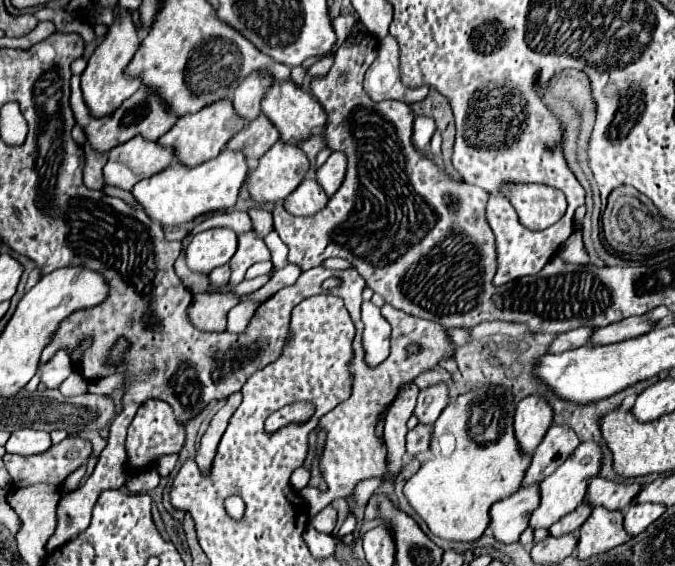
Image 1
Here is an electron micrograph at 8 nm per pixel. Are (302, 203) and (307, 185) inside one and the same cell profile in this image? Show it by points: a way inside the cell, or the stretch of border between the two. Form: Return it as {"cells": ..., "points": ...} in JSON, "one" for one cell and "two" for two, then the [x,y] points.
{"cells":"one","points":[[305,194]]}

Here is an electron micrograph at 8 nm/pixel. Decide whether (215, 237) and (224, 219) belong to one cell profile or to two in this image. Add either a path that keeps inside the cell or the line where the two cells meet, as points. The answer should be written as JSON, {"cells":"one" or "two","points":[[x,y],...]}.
{"cells":"two","points":[[186,250],[194,234],[209,230],[210,228],[230,228],[237,235]]}

